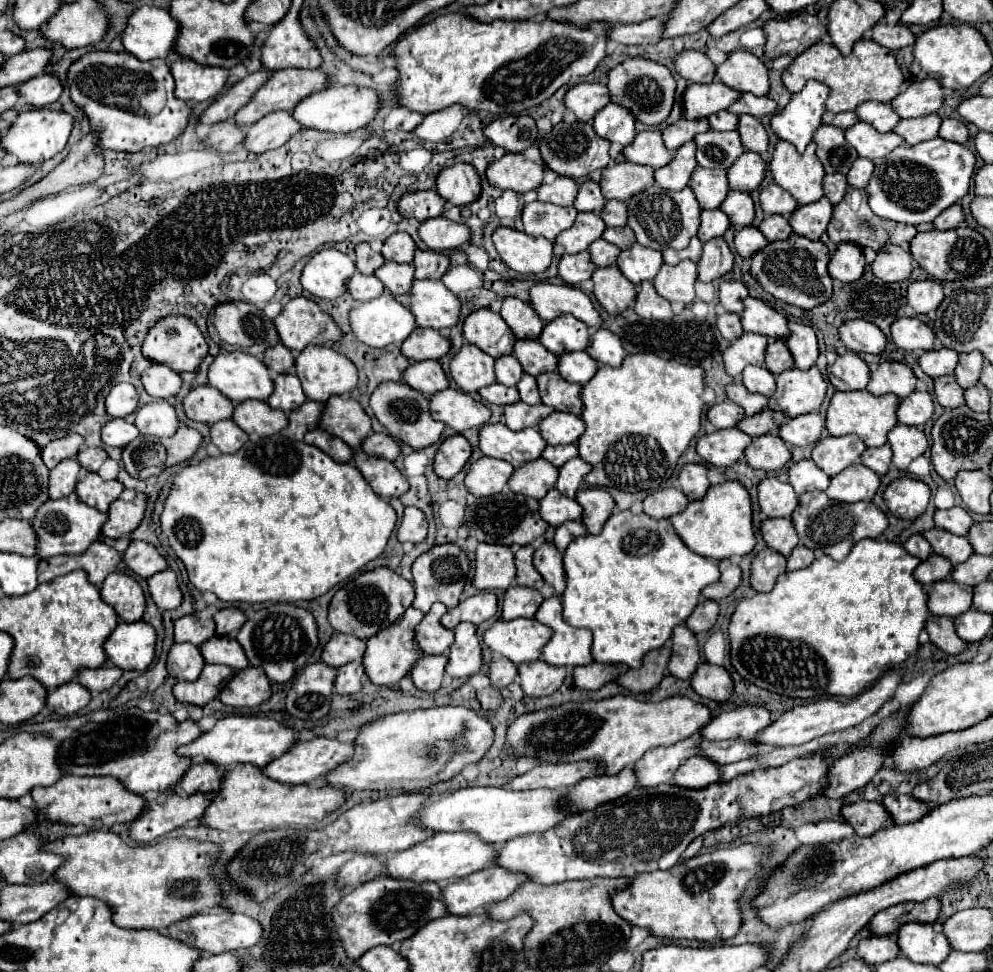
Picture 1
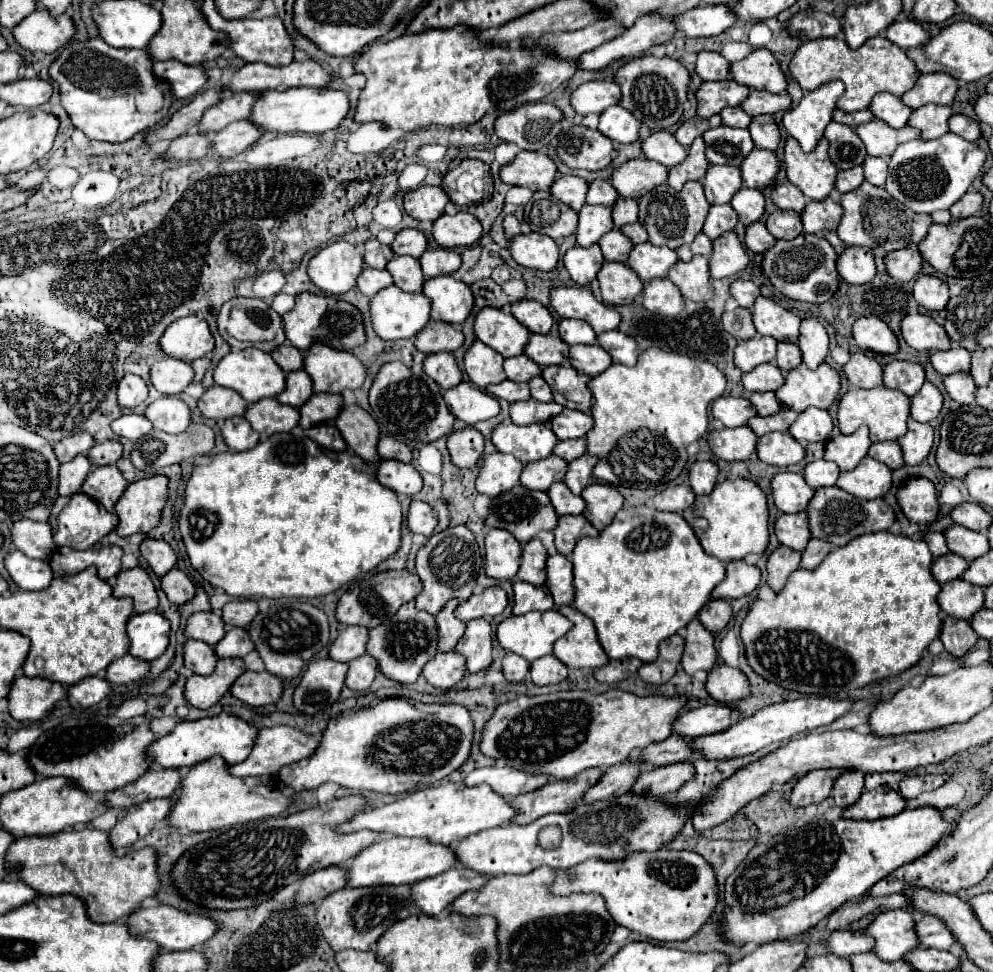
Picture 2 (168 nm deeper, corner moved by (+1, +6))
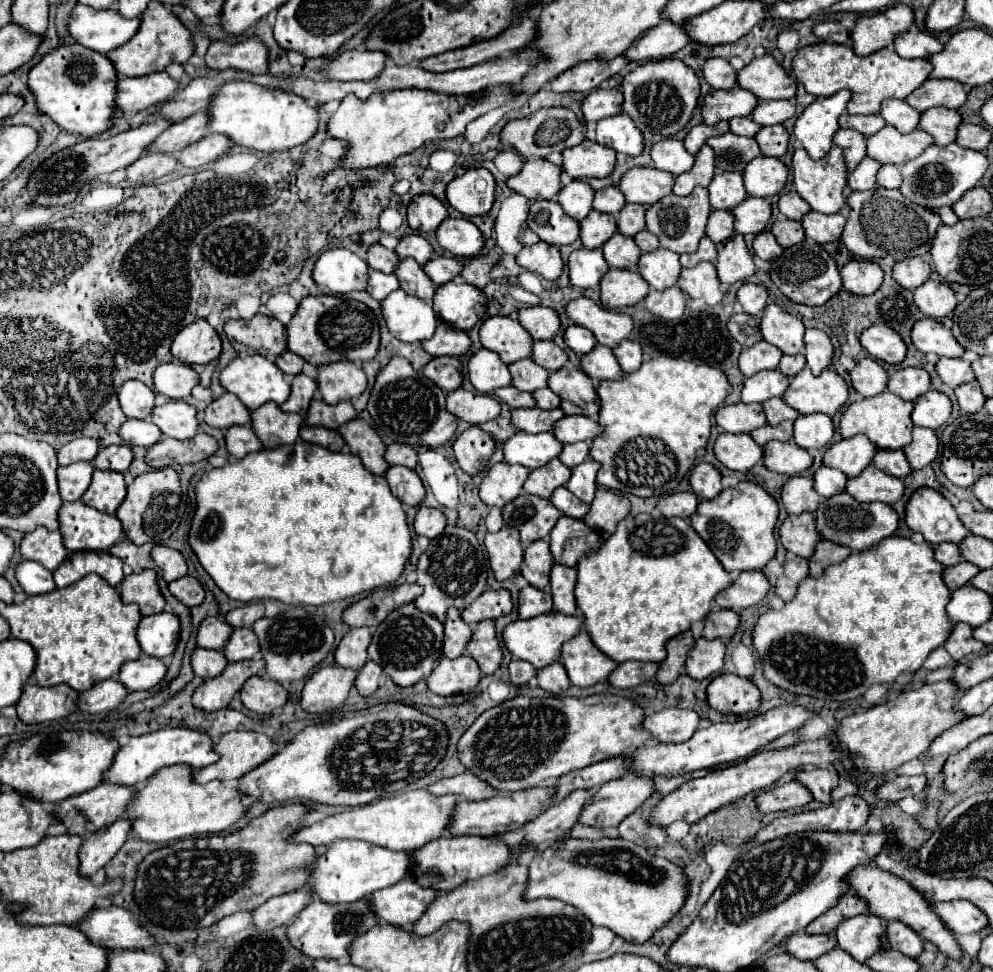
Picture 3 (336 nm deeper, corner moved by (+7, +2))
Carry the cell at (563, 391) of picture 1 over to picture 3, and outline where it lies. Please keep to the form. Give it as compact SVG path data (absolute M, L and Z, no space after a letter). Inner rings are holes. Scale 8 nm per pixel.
M572 364L556 370L548 378L548 388L560 396L564 414L582 414L598 420L598 394L592 380Z

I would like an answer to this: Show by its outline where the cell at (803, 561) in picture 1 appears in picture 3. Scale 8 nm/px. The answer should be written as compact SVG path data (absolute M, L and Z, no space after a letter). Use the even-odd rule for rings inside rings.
M820 540L816 544L814 556L810 556L810 560L808 560L810 576L814 576L814 578L820 576L826 566L842 562L848 554L850 554L850 548L840 546L840 544L834 544L834 542L828 542L828 540Z

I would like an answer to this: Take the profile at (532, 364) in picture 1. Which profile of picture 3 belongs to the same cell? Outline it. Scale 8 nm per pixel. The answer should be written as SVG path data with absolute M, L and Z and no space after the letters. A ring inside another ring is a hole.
M540 340L540 342L534 342L534 346L532 346L532 360L536 364L540 364L542 368L546 368L548 372L554 372L566 364L568 356L552 340L550 342Z

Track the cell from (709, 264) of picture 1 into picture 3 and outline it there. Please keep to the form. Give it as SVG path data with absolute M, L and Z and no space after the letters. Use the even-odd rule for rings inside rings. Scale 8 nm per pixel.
M740 234L730 236L730 240L720 242L716 248L718 248L716 272L722 284L734 284L756 272L752 254Z

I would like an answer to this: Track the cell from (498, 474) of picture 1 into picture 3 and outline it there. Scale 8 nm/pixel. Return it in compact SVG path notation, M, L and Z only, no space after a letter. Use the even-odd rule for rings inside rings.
M506 462L494 464L480 484L482 502L486 506L504 506L506 502L514 500L522 490L522 484L528 474L530 470L522 466L510 466Z

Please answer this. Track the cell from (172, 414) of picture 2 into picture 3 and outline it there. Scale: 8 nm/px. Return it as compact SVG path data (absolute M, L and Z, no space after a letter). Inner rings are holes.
M178 400L178 402L166 402L164 406L156 406L152 410L152 422L170 438L186 440L192 438L198 432L198 420L196 410Z

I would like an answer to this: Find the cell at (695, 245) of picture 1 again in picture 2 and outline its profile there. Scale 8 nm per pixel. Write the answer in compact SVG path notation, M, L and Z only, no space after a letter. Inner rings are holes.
M700 232L696 236L696 240L690 244L690 250L692 250L692 254L702 254L702 256L710 258L710 254L712 254L712 240L704 232Z

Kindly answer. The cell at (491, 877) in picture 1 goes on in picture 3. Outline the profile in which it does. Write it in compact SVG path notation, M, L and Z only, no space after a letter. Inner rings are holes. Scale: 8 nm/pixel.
M406 876L406 880L400 880L390 888L382 888L382 892L374 892L366 898L380 922L408 928L420 920L436 896L436 890L422 888L414 878Z

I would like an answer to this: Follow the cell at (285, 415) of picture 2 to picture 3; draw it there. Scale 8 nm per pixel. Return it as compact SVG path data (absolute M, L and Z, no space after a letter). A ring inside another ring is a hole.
M266 402L252 412L252 430L264 448L276 448L280 444L292 444L298 438L302 416L286 414L274 402Z

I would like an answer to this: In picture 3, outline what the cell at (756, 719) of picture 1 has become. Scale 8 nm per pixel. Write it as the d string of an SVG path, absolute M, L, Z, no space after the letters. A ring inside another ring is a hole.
M664 708L646 716L642 726L660 742L664 744L678 744L690 740L698 730L700 716L694 710L680 710L680 708Z

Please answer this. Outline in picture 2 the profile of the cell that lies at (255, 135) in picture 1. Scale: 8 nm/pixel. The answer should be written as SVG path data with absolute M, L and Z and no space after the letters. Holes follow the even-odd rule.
M248 120L232 122L228 128L222 128L212 138L212 150L220 158L234 158L240 152L244 152L248 146L252 146L260 138L260 128L256 128Z

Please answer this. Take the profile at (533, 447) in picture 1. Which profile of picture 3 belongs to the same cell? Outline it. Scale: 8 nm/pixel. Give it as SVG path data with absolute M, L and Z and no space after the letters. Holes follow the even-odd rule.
M516 432L504 442L504 460L508 464L524 462L522 466L526 466L528 470L536 470L544 466L560 452L562 452L562 442L558 442L552 432L544 432L544 434Z

